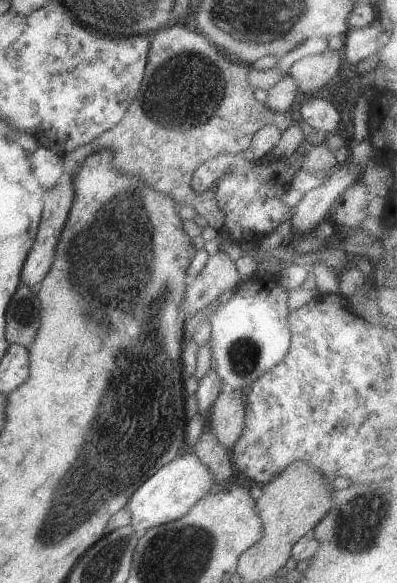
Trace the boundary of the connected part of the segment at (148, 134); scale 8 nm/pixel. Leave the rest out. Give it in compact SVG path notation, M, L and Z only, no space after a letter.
M179 21L174 25L164 26L160 31L158 31L158 33L150 34L150 37L151 42L149 47L149 57L147 59L147 64L145 65L145 77L143 78L141 91L139 92L137 99L126 112L125 116L120 120L118 125L115 125L112 129L105 131L102 135L99 135L93 142L87 143L85 146L76 148L69 154L63 155L64 171L74 173L79 168L82 160L87 155L90 155L90 152L95 152L100 148L110 148L113 151L114 167L118 167L118 171L132 173L132 175L136 175L136 177L140 177L140 179L148 181L148 183L150 183L156 191L161 191L163 194L172 197L172 199L177 203L178 208L186 205L192 206L196 213L199 213L202 217L207 219L210 226L223 233L224 213L222 213L216 205L215 197L212 193L199 194L193 190L193 187L191 186L192 176L202 163L216 157L217 155L235 154L248 149L248 147L253 143L256 132L260 131L262 127L274 123L274 112L254 98L255 88L252 84L250 84L250 82L248 82L248 72L250 66L241 64L240 62L229 58L226 54L223 54L222 50L219 50L206 36L194 29L193 26Z

